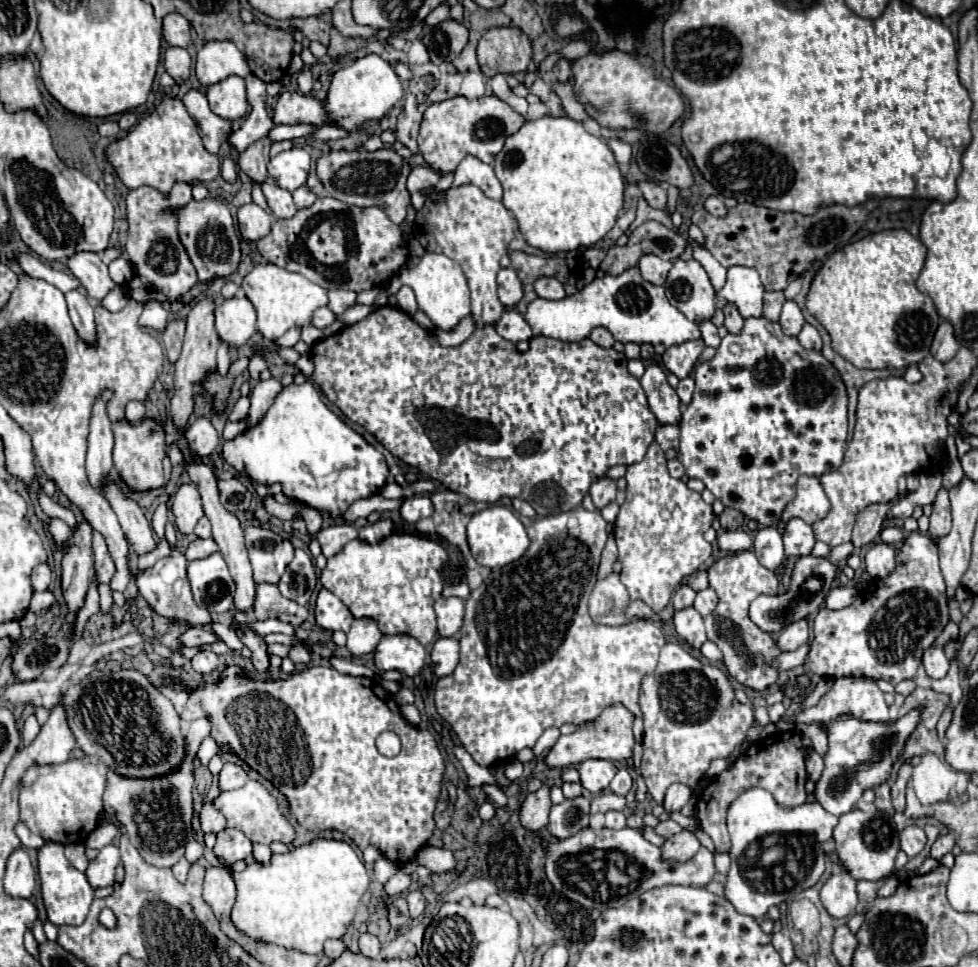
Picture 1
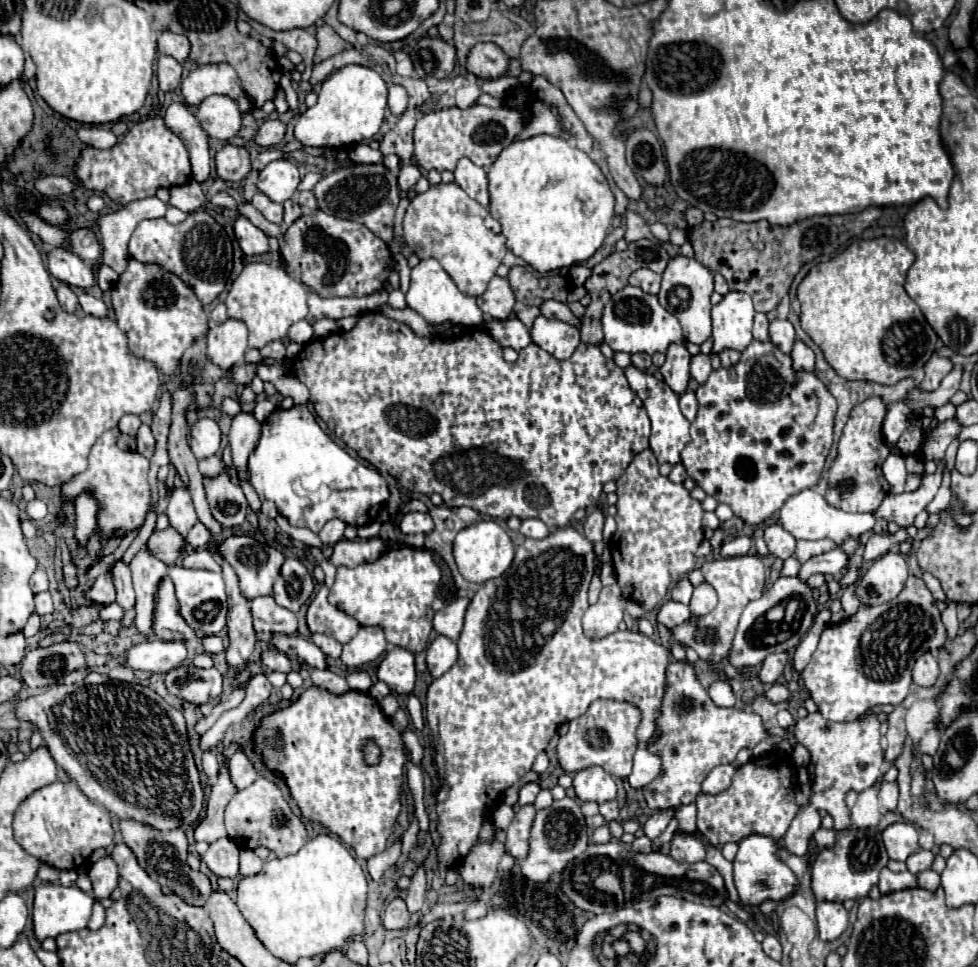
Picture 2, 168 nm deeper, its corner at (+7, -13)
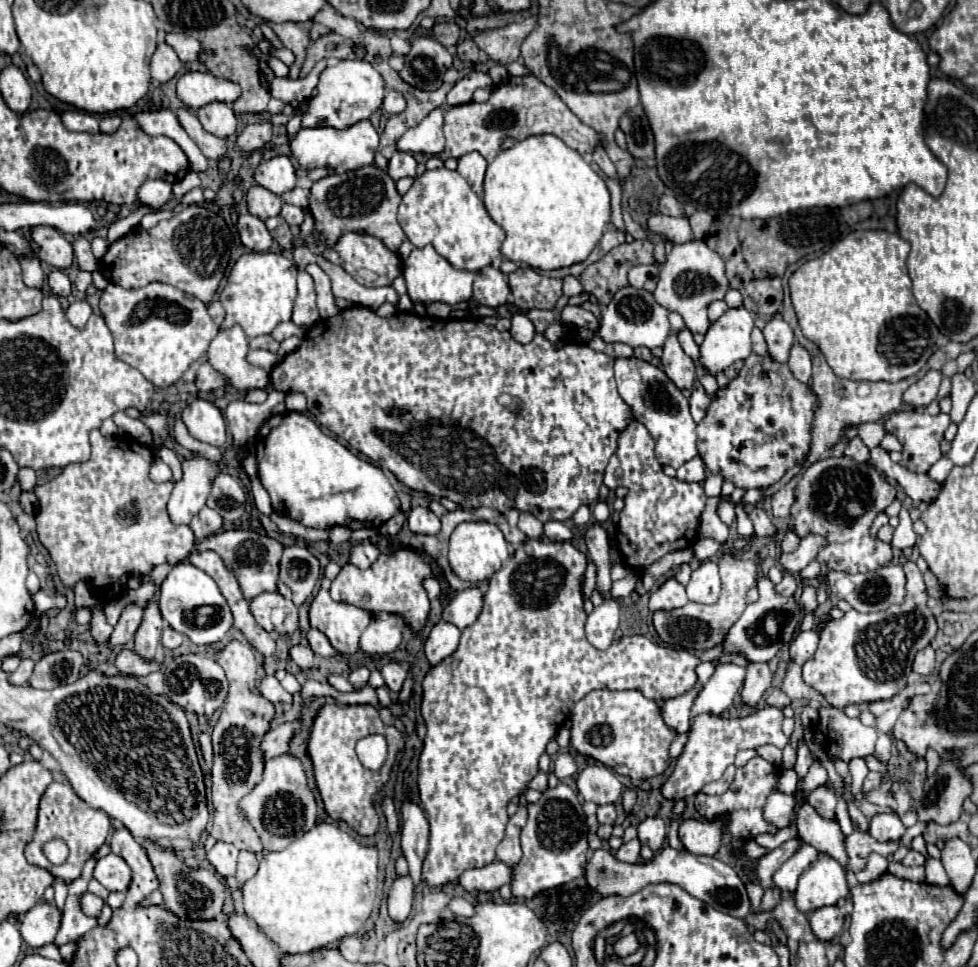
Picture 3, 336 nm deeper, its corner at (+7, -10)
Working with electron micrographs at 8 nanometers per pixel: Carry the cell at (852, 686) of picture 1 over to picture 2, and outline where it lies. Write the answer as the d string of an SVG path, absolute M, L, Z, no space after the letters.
M819 712L807 714L805 718L799 718L793 726L793 736L799 744L803 744L809 754L811 762L815 764L815 784L811 788L811 798L807 806L801 806L783 836L783 844L791 854L803 856L807 852L807 840L813 832L817 832L821 824L819 810L827 810L829 816L839 826L839 832L847 830L851 824L851 810L847 808L847 794L851 790L863 792L875 784L875 780L881 776L883 768L883 748L881 748L881 724L875 712L857 718L853 722L823 722L823 716Z

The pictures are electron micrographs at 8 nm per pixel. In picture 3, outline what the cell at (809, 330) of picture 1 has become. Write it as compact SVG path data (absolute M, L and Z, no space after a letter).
M793 345L791 347L791 357L789 357L789 369L791 373L801 381L801 383L809 383L811 381L811 355L807 353L807 349L803 349L801 345Z

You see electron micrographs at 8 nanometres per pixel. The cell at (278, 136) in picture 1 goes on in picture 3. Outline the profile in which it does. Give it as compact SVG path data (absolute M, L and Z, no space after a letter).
M339 61L337 65L325 67L325 71L319 75L317 95L309 99L309 113L303 117L303 125L327 123L343 129L347 125L353 125L355 121L369 119L371 113L381 107L383 91L383 77L367 61Z

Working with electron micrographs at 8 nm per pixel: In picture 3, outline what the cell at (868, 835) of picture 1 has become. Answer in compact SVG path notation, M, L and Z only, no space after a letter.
M821 855L815 865L805 869L795 889L795 905L803 913L811 913L825 905L835 905L841 897L847 897L847 875L843 867L829 855Z

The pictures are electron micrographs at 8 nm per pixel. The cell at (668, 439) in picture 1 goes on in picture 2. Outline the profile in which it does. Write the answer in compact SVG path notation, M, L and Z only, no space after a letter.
M627 366L625 368L625 376L629 380L631 389L641 398L645 404L645 410L651 418L651 424L655 428L651 428L651 436L649 436L649 446L653 450L653 454L657 456L657 462L669 462L669 464L677 464L681 458L681 450L685 448L685 444L689 442L689 424L685 420L685 416L679 410L679 394L675 394L665 382L659 382L659 379L653 375L647 374L645 371L635 368L635 366Z

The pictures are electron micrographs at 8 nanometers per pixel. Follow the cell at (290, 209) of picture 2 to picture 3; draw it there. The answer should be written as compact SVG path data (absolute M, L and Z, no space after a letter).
M285 203L279 215L281 215L281 217L283 217L291 227L293 227L293 225L301 225L301 223L303 223L303 209L301 209L301 207L295 207L295 205Z

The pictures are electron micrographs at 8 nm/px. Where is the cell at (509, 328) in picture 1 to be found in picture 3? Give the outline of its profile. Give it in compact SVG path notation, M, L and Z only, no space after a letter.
M517 313L511 319L511 335L519 343L529 343L535 337L535 327L523 313Z

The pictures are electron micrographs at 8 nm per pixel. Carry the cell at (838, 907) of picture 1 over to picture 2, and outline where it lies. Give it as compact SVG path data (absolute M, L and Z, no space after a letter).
M817 902L817 926L821 940L835 940L849 926L849 914L841 902Z

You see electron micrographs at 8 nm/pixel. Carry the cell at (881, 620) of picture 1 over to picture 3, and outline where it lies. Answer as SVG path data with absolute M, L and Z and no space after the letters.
M905 561L903 569L907 575L907 597L903 605L893 605L883 613L859 613L855 609L849 609L839 621L829 621L825 631L821 633L817 653L803 667L803 679L807 685L815 687L827 699L829 705L843 709L849 703L871 703L879 699L891 699L905 687L915 653L927 647L929 641L935 637L937 625L931 609L927 607L923 575L913 561Z

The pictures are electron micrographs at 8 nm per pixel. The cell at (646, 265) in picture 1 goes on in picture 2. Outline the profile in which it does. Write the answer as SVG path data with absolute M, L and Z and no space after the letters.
M639 268L629 276L629 284L641 288L647 294L657 294L661 286L661 274L649 270L649 268Z

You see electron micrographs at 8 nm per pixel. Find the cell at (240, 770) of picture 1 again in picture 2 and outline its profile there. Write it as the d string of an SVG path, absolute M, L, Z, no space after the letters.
M237 750L229 760L229 776L231 776L231 782L235 784L237 790L247 788L249 784L253 784L259 778L255 766L241 750Z

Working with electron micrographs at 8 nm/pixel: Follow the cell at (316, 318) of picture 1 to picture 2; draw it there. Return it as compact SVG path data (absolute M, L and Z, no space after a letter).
M301 320L301 322L297 322L297 324L293 324L291 326L291 332L287 334L293 342L297 342L297 344L305 344L307 340L311 340L311 336L313 336L313 326L307 322L307 320Z

